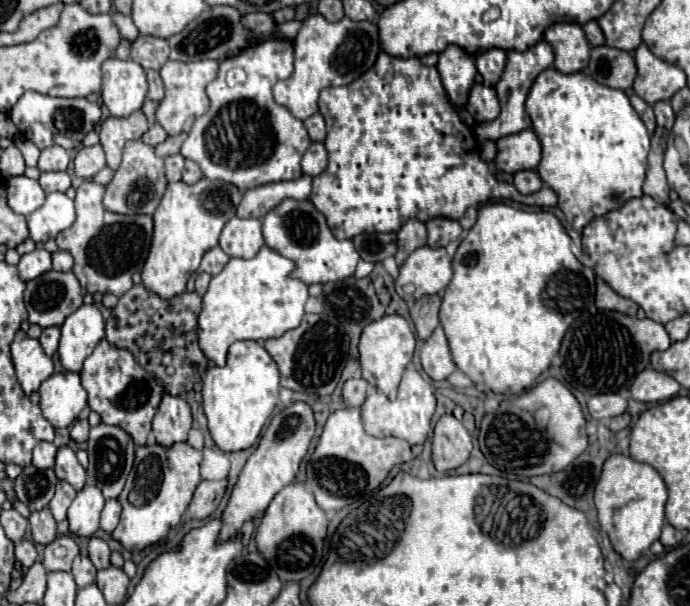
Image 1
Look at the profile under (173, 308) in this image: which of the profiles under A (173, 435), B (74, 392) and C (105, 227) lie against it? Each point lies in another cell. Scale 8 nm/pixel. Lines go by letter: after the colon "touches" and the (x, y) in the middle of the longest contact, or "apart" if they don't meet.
A: touches (176, 395)
B: apart
C: touches (126, 291)

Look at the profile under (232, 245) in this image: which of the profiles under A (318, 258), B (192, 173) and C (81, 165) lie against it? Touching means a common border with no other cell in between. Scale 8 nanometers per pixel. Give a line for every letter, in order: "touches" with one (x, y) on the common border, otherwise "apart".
A: touches (262, 233)
B: apart
C: apart

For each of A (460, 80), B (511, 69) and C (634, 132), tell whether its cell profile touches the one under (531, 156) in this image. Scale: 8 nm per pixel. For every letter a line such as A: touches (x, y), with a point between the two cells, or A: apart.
A: apart
B: touches (513, 133)
C: touches (536, 135)

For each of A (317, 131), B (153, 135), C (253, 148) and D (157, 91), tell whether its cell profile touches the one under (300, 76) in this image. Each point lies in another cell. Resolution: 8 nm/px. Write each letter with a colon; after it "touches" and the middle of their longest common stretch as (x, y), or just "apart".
A: touches (310, 115)
B: apart
C: touches (282, 79)
D: apart

